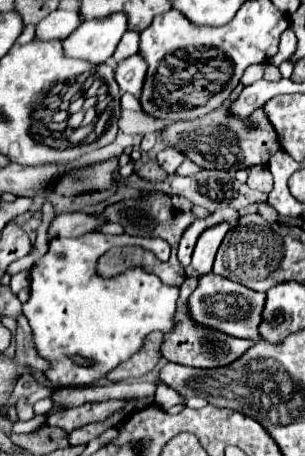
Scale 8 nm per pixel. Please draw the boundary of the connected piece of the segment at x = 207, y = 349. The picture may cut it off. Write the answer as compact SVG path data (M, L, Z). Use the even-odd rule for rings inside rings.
M194 276L186 278L184 284L180 286L180 298L178 298L178 318L176 318L176 330L174 334L168 334L164 338L164 346L161 346L161 353L168 362L182 364L182 366L194 366L194 368L218 368L218 366L228 366L236 358L240 358L250 346L254 346L252 340L242 340L228 336L220 330L200 326L190 318L188 310L188 296L194 292Z

